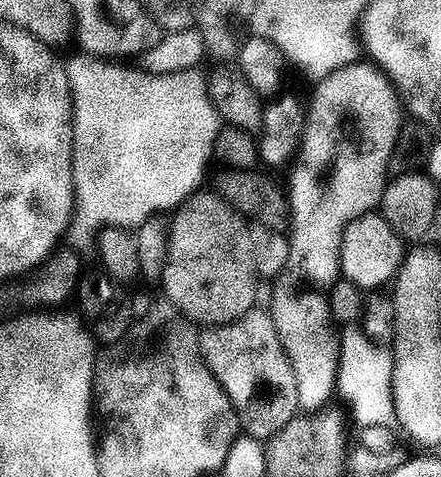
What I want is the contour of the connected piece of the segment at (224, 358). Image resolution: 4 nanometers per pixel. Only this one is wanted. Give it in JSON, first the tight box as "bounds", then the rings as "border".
{"bounds":[199,307,300,438],"border":[[[254,307],[227,324],[208,327],[199,337],[199,349],[235,408],[246,435],[270,438],[300,411],[293,368],[282,349],[270,311]]]}

